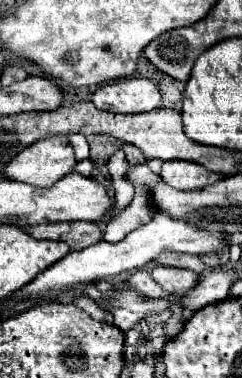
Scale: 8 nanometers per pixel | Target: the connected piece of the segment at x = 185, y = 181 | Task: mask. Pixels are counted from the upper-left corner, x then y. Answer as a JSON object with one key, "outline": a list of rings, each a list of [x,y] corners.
{"outline":[[[167,161],[161,167],[161,177],[167,185],[175,189],[203,189],[219,181],[221,173],[211,173],[199,163],[191,161]]]}

